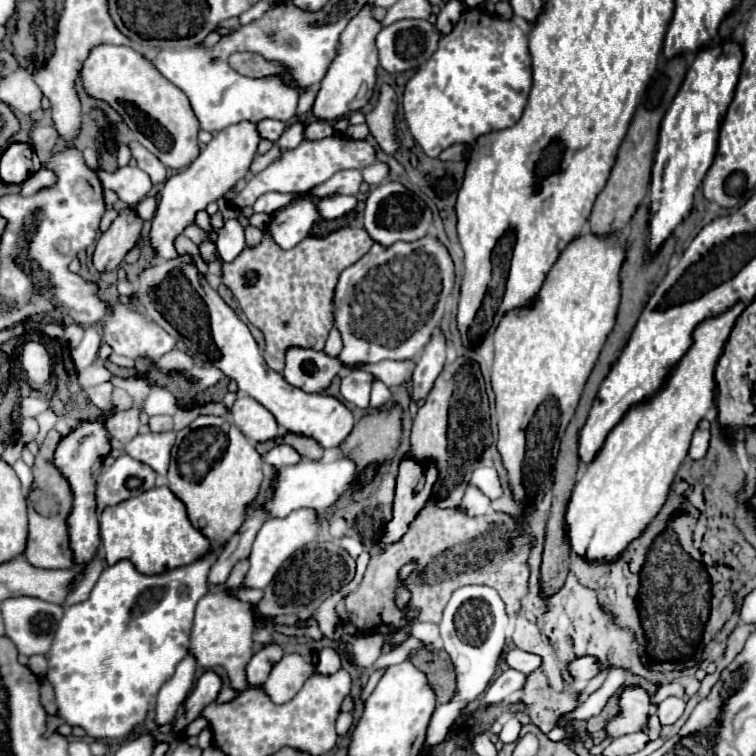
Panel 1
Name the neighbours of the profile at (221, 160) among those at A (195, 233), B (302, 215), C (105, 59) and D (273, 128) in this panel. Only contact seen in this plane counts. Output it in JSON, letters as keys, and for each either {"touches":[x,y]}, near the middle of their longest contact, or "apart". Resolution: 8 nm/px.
{"A":{"touches":[187,226]},"B":"apart","C":{"touches":[191,161]},"D":{"touches":[257,131]}}

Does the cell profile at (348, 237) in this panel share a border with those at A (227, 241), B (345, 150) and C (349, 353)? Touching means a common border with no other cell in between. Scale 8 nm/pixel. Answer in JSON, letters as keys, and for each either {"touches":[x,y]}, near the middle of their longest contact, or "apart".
{"A":{"touches":[234,258]},"B":"apart","C":{"touches":[337,281]}}

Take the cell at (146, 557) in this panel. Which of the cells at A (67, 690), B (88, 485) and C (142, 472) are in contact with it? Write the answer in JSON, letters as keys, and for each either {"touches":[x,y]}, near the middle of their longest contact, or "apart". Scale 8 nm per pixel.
{"A":{"touches":[166,570]},"B":{"touches":[98,532]},"C":{"touches":[127,499]}}

